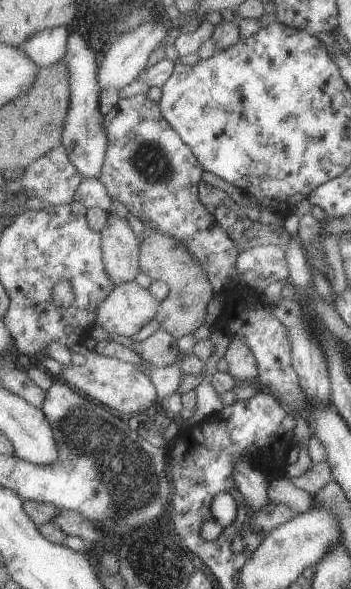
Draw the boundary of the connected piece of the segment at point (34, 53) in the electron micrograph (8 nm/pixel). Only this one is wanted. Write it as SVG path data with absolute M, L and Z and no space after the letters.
M68 26L43 30L29 38L20 48L40 68L46 68L60 62L67 55L71 32Z

